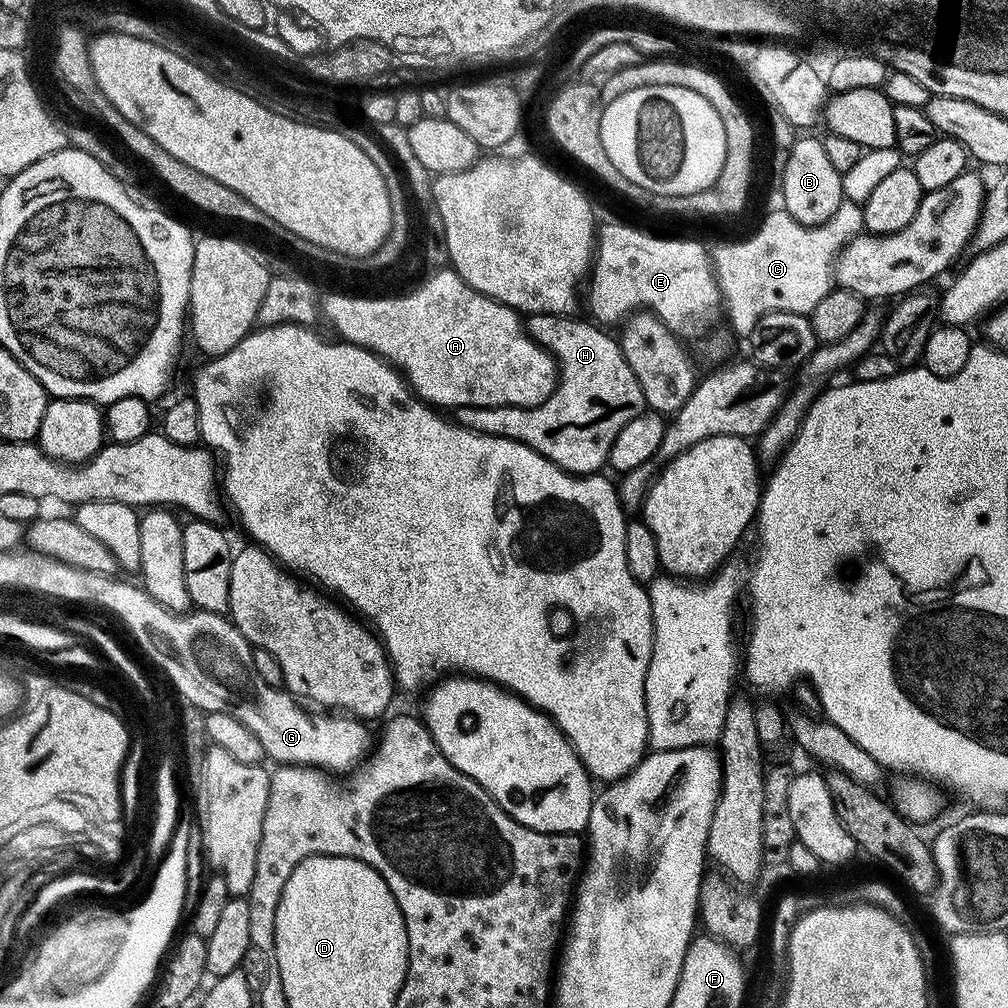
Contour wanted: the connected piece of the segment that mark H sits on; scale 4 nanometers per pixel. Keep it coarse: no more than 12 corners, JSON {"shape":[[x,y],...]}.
{"shape":[[545,312],[528,336],[558,365],[537,408],[457,408],[583,478],[646,411],[619,339]]}

